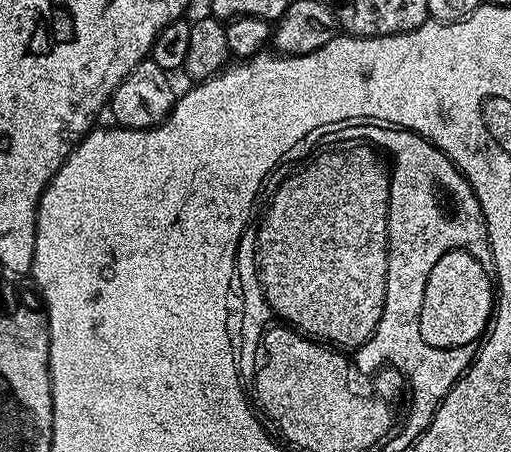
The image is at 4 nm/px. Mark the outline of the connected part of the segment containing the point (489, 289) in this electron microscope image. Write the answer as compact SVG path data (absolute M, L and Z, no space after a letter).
M451 250L429 272L422 300L420 321L421 338L433 348L448 350L476 343L485 333L494 313L495 288L488 267L466 250Z

